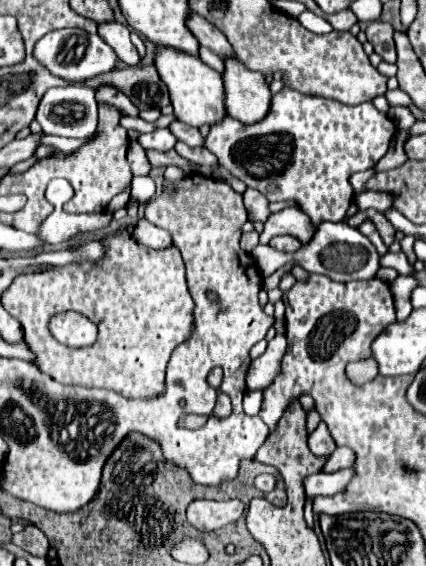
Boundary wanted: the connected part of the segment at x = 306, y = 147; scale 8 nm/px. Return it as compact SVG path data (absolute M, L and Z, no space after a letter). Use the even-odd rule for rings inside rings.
M282 89L278 95L272 97L272 111L268 113L266 119L262 119L262 123L254 123L254 125L244 125L236 119L232 119L230 115L226 115L226 119L222 123L218 123L216 127L210 129L210 135L206 137L206 149L210 149L216 157L218 157L218 163L228 169L232 173L232 177L244 181L248 187L254 187L258 189L268 201L294 201L298 205L300 211L304 211L310 221L312 221L312 227L318 229L318 225L322 221L332 221L332 223L338 223L338 221L344 221L346 219L346 211L350 207L350 197L352 197L352 187L348 183L348 177L356 171L366 171L366 169L372 169L382 157L384 153L388 151L388 145L390 145L390 139L394 137L396 133L396 125L386 117L382 115L372 103L360 103L360 105L354 105L354 107L348 107L340 101L334 101L334 99L326 99L326 97L316 97L316 95L300 95L298 91L292 91L292 89Z

